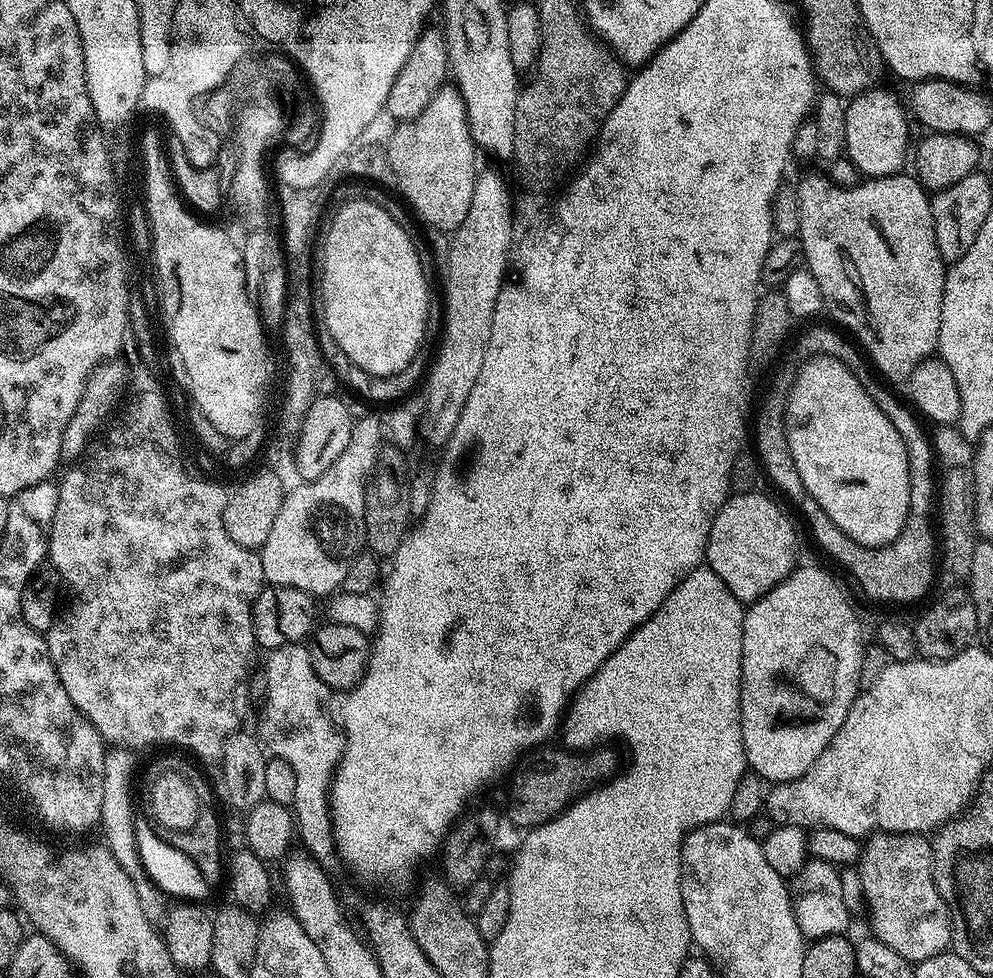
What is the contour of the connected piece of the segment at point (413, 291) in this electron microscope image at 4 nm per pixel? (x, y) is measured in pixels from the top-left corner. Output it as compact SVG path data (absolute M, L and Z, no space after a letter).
M348 198L343 201L344 204L332 216L332 221L328 224L328 233L324 236L324 265L318 268L318 304L322 309L324 307L324 321L322 327L330 330L330 338L334 338L334 342L338 342L338 346L342 346L342 354L346 354L346 358L350 358L350 362L354 362L354 366L362 366L362 370L366 370L375 376L389 376L390 374L398 374L398 370L406 370L406 366L410 366L410 362L421 351L420 343L424 340L424 327L428 324L428 284L429 277L424 275L422 270L422 262L418 258L418 244L408 237L408 228L399 224L394 218L390 218L390 214L380 204L375 204L373 200L365 200L357 198L352 200Z

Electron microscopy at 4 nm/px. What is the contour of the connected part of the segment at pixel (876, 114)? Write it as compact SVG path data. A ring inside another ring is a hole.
M884 86L874 87L847 101L844 150L847 159L852 160L860 171L861 177L895 176L903 169L900 167L906 164L910 156L907 119L905 105L903 108L899 98L887 92Z

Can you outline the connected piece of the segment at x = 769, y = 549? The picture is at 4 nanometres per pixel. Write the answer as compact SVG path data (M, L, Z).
M763 491L754 492L737 492L729 495L728 500L718 510L718 514L714 518L714 526L710 526L710 538L708 539L708 551L706 553L707 567L714 570L714 574L718 574L718 578L722 578L722 582L726 582L726 590L730 590L730 594L734 594L734 598L738 598L741 602L751 602L760 600L774 586L778 586L778 582L782 582L797 567L796 561L796 528L792 525L792 520L771 500L768 496L763 496Z

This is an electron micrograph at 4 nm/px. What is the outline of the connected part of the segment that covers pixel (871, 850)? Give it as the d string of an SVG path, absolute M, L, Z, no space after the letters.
M878 832L863 841L860 853L860 888L868 903L868 916L872 919L871 933L890 950L898 950L909 962L934 958L934 954L949 951L952 942L952 923L946 902L938 894L932 869L932 842L927 835L915 832Z

